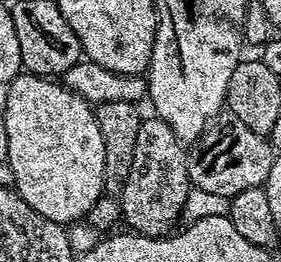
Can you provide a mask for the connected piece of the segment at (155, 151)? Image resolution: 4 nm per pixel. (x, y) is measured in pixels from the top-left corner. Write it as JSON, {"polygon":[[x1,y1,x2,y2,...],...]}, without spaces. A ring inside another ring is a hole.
{"polygon":[[157,117,143,118,140,125,140,134,136,136,136,153,132,153,132,173,128,173,126,184,120,196,122,217,131,232,140,235,150,235,153,239,169,236,175,230,176,224,181,220,184,201,188,201,191,191,190,163,186,159,187,148,182,140,172,133,172,125,168,121]]}

